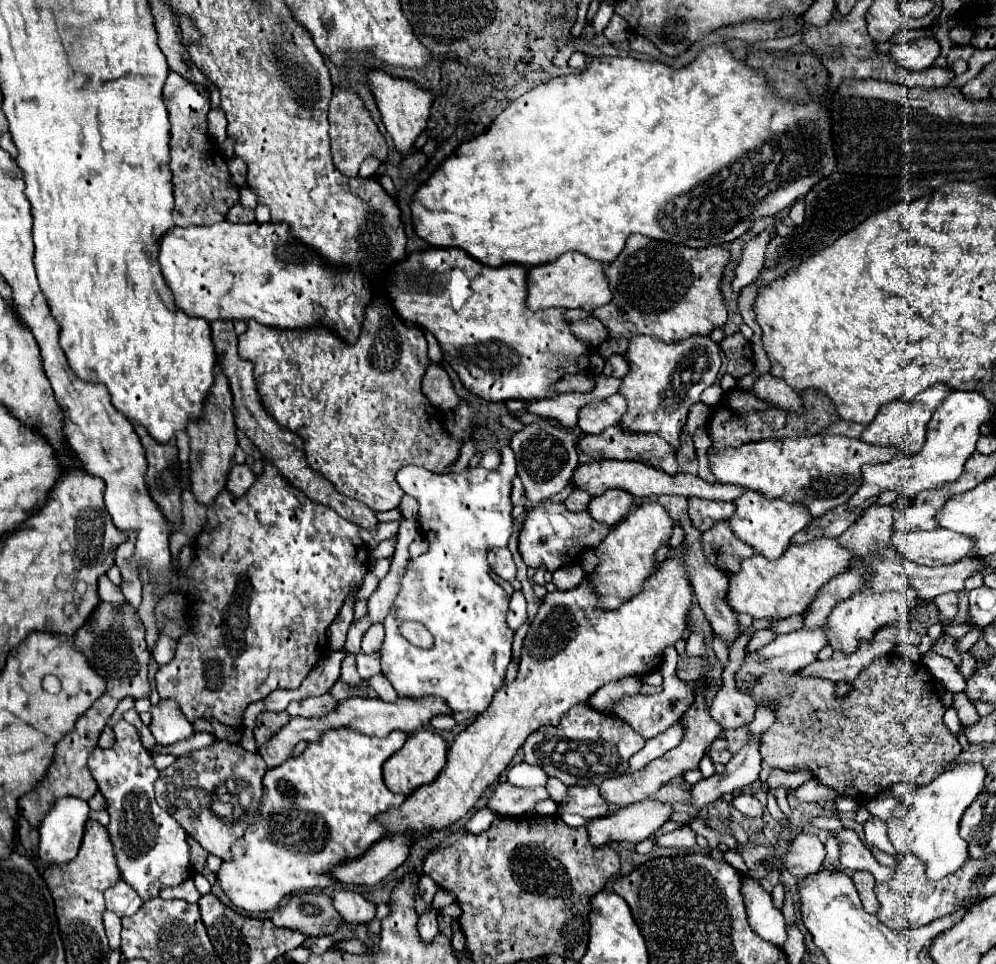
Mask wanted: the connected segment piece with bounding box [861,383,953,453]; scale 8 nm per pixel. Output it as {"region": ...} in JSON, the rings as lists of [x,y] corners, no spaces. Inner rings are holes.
{"region":[[[935,383],[935,387],[929,387],[927,391],[919,393],[911,403],[905,403],[905,401],[887,403],[885,407],[879,409],[879,415],[875,417],[875,421],[863,431],[861,439],[871,445],[897,445],[905,453],[919,453],[925,443],[927,423],[935,411],[935,407],[939,407],[947,399],[947,395],[951,395],[951,391],[953,389],[945,387],[945,383]]]}

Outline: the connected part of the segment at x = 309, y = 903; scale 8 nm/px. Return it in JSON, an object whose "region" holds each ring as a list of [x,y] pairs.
{"region":[[[301,893],[291,897],[285,907],[273,911],[271,921],[277,927],[297,929],[307,937],[321,937],[337,931],[341,915],[335,911],[329,895]]]}

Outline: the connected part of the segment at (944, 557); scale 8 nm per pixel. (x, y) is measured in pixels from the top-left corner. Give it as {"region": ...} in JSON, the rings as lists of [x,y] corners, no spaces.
{"region":[[[943,527],[935,531],[911,531],[893,535],[893,545],[905,559],[927,567],[951,565],[965,557],[975,559],[975,543],[975,537],[967,537]]]}

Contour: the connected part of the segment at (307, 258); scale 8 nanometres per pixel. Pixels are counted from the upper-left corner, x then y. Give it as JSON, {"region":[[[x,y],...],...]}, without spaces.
{"region":[[[221,221],[209,227],[175,227],[159,239],[157,253],[157,263],[173,293],[175,305],[191,317],[201,317],[207,321],[255,319],[263,325],[279,329],[303,329],[327,323],[333,325],[345,341],[355,341],[363,321],[363,307],[371,297],[371,287],[363,283],[363,277],[357,271],[339,273],[321,261],[323,259],[317,259],[311,249],[303,247],[289,235],[285,223],[233,225],[229,221]]]}

